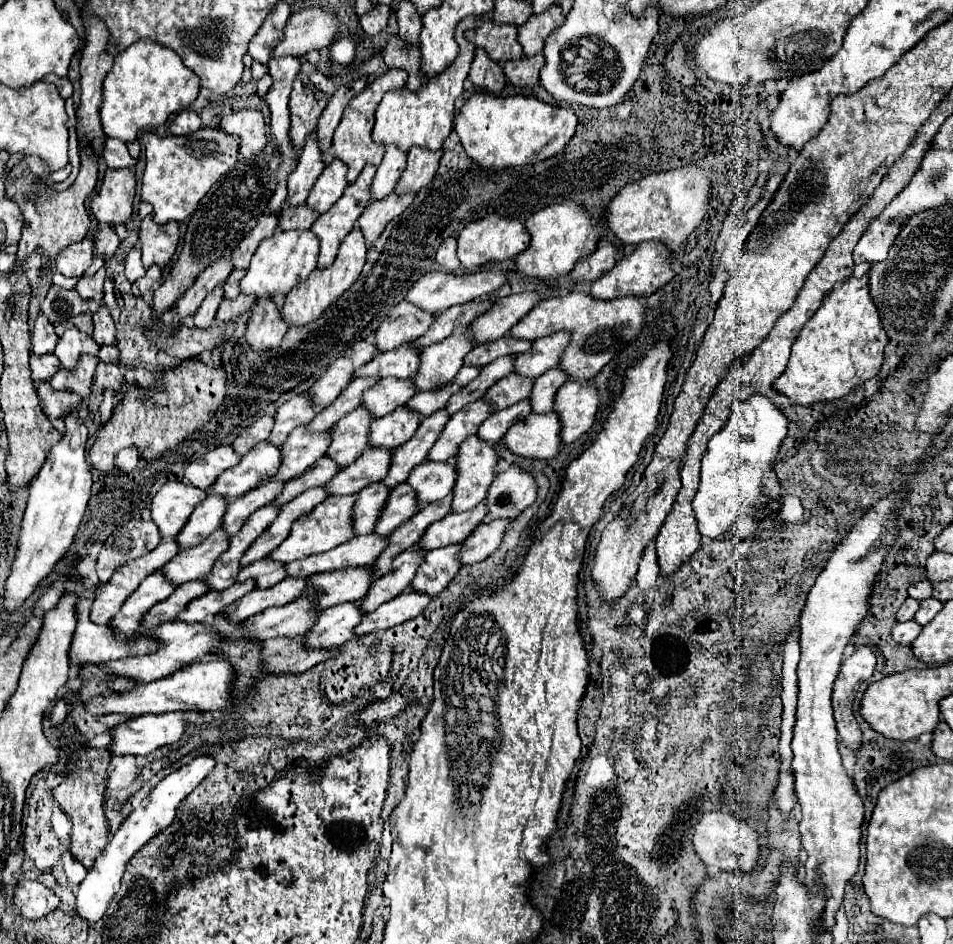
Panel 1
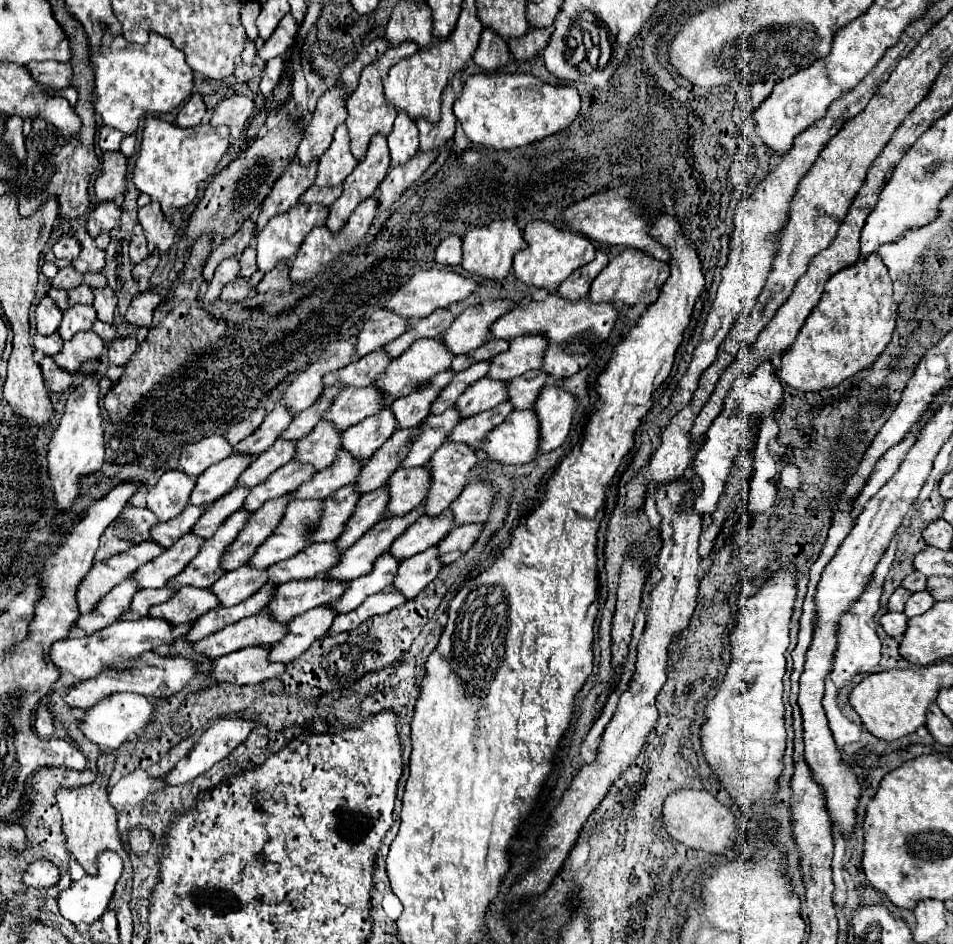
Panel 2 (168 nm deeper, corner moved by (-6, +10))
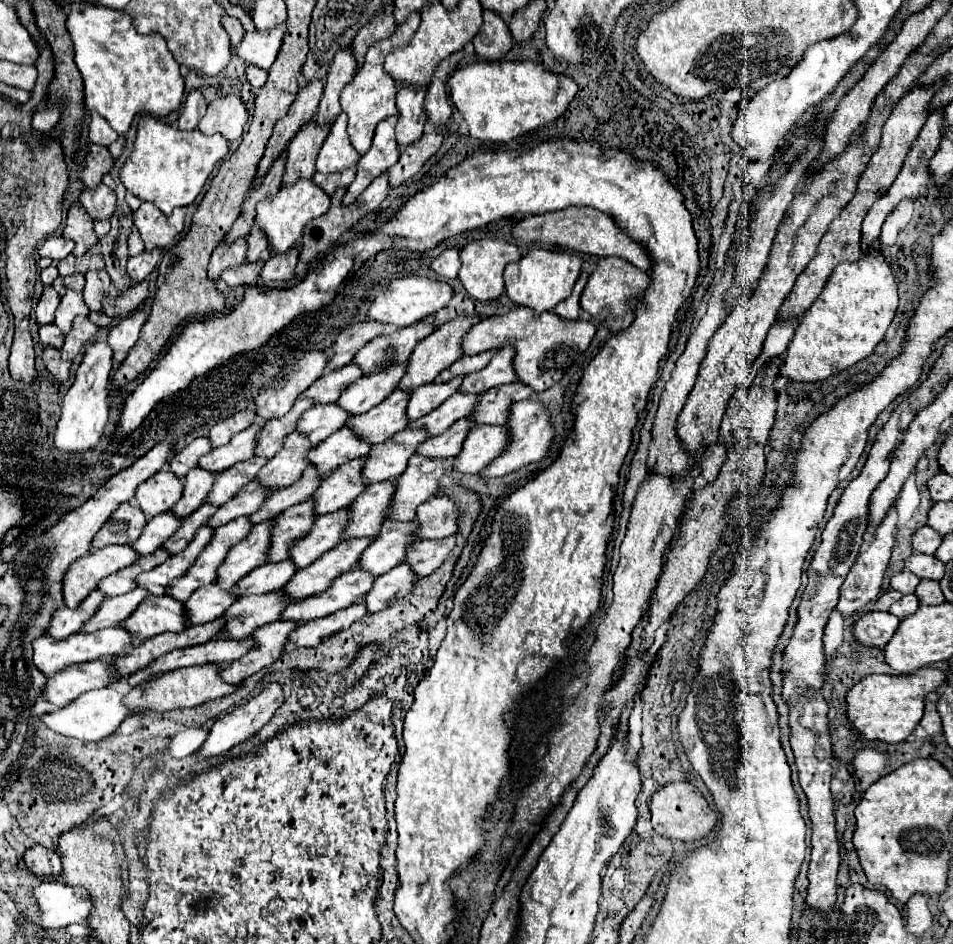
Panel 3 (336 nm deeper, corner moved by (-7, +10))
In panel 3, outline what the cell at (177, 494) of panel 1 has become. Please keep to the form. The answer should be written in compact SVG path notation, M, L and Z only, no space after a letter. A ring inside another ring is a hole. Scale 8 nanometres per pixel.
M161 469L161 473L155 473L149 481L145 481L145 485L141 485L141 489L137 489L135 501L147 517L155 517L169 511L179 501L181 493L181 479L175 477L171 471Z

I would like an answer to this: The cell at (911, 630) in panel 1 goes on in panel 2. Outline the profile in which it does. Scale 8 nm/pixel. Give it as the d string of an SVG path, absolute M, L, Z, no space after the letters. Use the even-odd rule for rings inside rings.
M886 613L882 619L880 619L884 631L894 637L896 641L900 641L908 629L908 617L904 613Z

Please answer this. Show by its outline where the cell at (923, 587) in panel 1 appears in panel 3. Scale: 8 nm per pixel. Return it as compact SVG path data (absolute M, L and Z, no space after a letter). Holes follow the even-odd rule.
M901 571L901 573L897 573L897 575L891 577L891 583L889 583L889 585L891 585L891 589L907 595L907 593L913 593L913 591L915 591L917 581L921 581L921 579L917 579L913 573Z

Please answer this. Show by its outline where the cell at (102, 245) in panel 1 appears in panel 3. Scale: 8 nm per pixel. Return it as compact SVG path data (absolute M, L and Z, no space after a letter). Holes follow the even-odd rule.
M101 183L97 189L85 189L79 195L79 203L93 219L109 219L115 211L115 193Z

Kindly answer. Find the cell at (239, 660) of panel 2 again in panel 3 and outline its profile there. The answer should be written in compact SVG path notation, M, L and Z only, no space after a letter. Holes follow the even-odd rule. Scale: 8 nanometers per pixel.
M203 665L203 667L185 667L185 669L163 673L155 681L147 681L141 689L133 687L125 695L125 705L129 705L131 715L145 713L145 711L161 711L163 713L163 711L171 711L171 709L197 707L205 701L229 695L237 689L237 685L227 685L225 681L221 681L219 671L221 671L221 667L217 667L217 665Z

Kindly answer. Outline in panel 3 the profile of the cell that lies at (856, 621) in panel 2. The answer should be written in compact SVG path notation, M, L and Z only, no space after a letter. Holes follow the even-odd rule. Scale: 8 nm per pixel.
M895 505L889 509L889 513L885 515L885 519L875 527L873 537L869 537L867 547L863 549L863 553L857 557L857 561L853 563L853 569L849 571L849 575L845 577L845 583L841 585L841 597L837 603L837 609L841 611L841 615L855 615L863 605L867 605L871 599L879 597L881 591L881 581L891 557L891 547L893 547L893 531L897 525L897 509Z

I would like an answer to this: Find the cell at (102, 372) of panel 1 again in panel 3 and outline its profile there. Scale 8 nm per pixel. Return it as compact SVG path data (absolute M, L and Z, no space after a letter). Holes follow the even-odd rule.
M139 309L135 313L131 313L129 317L125 317L123 321L119 321L117 325L113 325L109 331L109 337L107 337L107 343L111 345L111 349L127 353L131 349L131 345L139 339L139 331L141 331L145 319L147 319L145 311Z

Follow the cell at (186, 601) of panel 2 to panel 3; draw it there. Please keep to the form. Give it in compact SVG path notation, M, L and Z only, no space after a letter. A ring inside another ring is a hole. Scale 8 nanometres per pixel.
M167 595L163 597L145 597L139 609L135 609L129 619L121 625L133 633L133 639L145 641L149 637L161 635L165 631L183 631L185 617L183 617L183 603L175 601Z

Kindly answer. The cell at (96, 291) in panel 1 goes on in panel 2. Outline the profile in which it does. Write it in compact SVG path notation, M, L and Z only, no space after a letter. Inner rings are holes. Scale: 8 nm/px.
M78 227L74 235L82 243L80 257L72 261L74 269L78 273L100 273L104 269L104 257L106 257L106 253L96 247L94 239L88 235L88 231L84 227Z

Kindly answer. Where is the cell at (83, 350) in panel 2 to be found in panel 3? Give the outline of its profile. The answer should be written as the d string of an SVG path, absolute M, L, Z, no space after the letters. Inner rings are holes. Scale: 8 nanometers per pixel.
M77 317L73 321L71 331L65 337L65 345L61 349L61 357L63 359L73 359L83 349L83 345L89 343L91 337L95 339L97 331L99 331L97 325L93 325L93 321L89 321L89 317Z

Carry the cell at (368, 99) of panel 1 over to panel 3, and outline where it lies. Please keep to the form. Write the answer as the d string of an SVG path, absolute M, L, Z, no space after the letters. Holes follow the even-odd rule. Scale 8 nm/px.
M411 13L407 21L403 21L401 25L397 25L395 33L389 35L385 41L377 41L369 47L367 55L365 55L365 61L361 65L361 69L357 69L353 81L349 81L349 85L345 85L345 89L341 91L341 107L343 111L349 115L349 137L351 137L351 143L353 147L357 149L359 155L363 155L369 147L371 147L371 141L373 141L373 131L377 127L379 121L391 117L391 115L397 115L397 107L395 107L395 93L397 93L397 87L395 87L395 81L393 77L389 77L389 73L385 73L383 69L383 61L385 61L385 55L391 53L391 49L395 47L403 47L411 41L415 29L419 27L419 13Z

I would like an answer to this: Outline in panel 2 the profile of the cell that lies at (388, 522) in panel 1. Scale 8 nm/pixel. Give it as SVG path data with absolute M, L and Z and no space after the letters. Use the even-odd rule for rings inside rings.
M380 487L372 493L364 493L360 499L360 505L356 507L352 519L346 525L346 531L336 539L340 551L354 545L372 525L376 525L388 509L388 487Z

